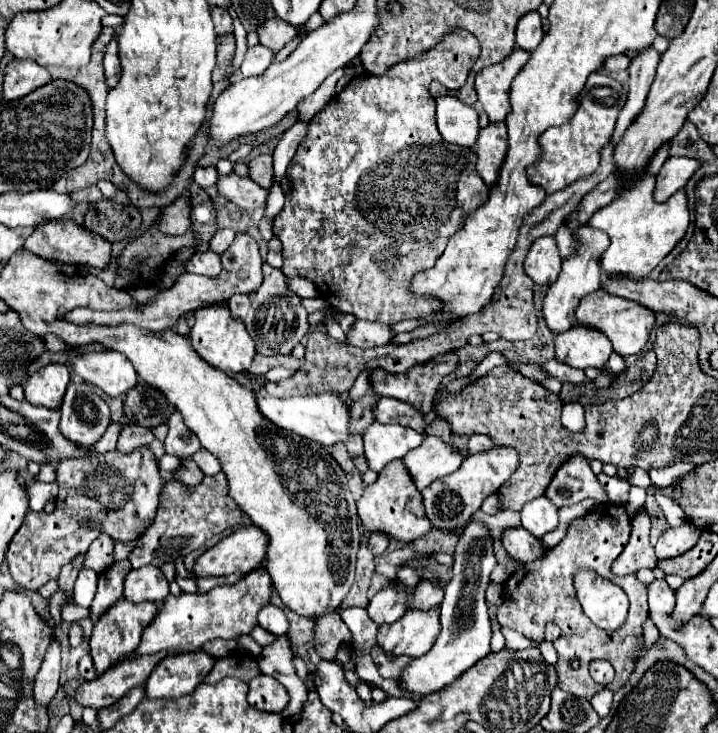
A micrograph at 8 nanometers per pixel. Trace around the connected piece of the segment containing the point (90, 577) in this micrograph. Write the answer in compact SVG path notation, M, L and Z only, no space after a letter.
M80 569L78 579L74 583L74 603L80 607L90 607L92 599L96 595L96 583L98 583L98 575L92 569Z

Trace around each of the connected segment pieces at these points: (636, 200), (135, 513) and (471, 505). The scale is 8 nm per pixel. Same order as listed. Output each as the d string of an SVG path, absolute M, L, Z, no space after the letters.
M644 175L632 183L620 199L614 199L608 207L596 211L588 221L592 227L604 231L610 237L610 247L602 255L602 269L608 275L626 275L632 279L646 279L652 269L684 239L690 225L686 191L676 191L668 201L654 201L656 175Z
M140 447L140 451L128 455L114 449L104 455L90 453L86 457L62 459L56 475L60 487L56 509L50 515L28 513L6 551L14 581L26 591L38 591L46 581L58 577L62 565L70 563L78 553L88 551L88 543L98 537L98 529L86 527L90 521L98 523L102 533L108 533L114 541L128 543L136 539L156 515L164 485L158 459L150 447Z
M496 447L492 451L466 457L456 473L438 479L430 487L426 487L422 491L422 503L424 503L424 513L428 519L432 519L434 529L452 533L454 529L466 525L472 519L472 515L480 509L482 501L490 493L498 491L504 481L510 479L510 475L516 471L516 465L518 465L518 455L512 447Z

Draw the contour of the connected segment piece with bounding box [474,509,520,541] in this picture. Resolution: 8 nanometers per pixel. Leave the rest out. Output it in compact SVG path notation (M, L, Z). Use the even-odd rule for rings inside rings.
M508 509L506 511L498 511L494 517L484 515L482 511L478 511L478 515L474 519L484 521L498 541L502 541L502 535L504 535L504 531L508 527L520 527L520 515L514 513L514 511L508 511Z

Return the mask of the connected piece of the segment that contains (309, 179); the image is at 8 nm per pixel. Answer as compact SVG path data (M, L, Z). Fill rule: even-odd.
M418 57L408 63L394 65L382 77L376 77L370 73L362 73L362 75L354 77L344 87L342 93L334 95L332 101L318 115L314 115L314 119L310 121L310 127L308 127L308 135L298 145L298 151L288 167L288 173L294 181L294 189L286 201L286 207L274 219L274 235L282 243L282 257L284 257L282 273L286 277L304 277L304 279L312 281L318 289L318 295L322 299L326 299L326 303L332 309L336 309L340 313L352 313L356 319L382 321L382 323L394 325L404 319L420 319L420 317L428 317L428 315L436 313L440 309L440 299L432 299L428 295L422 295L422 297L412 295L412 291L410 291L412 277L420 271L426 271L428 267L432 267L436 263L436 259L444 253L446 241L456 231L460 231L460 227L464 227L468 215L472 211L476 211L484 201L488 201L488 195L490 195L490 187L486 187L486 183L480 179L480 175L474 169L476 153L468 147L450 145L440 137L440 133L436 129L436 119L434 119L436 101L428 93L428 85L432 83L432 73L424 67L426 67L424 59Z

